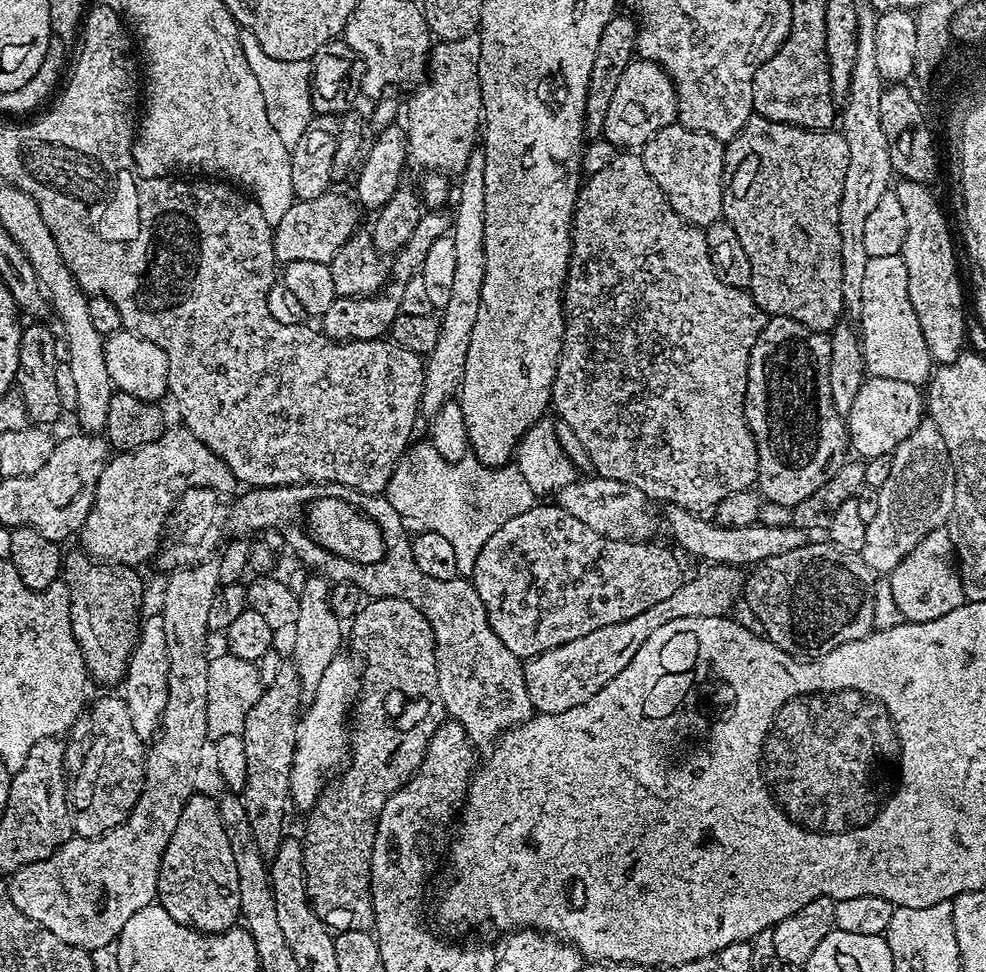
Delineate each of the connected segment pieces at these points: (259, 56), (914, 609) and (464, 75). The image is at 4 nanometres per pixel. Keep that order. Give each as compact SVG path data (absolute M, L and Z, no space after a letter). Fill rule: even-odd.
M247 30L240 33L242 54L246 54L246 62L250 62L250 70L254 70L254 78L258 78L258 90L262 90L262 101L266 104L266 118L270 126L278 133L278 138L291 149L298 138L302 138L302 130L312 120L312 65L307 60L286 62L278 58L270 58L258 46L256 39Z
M947 527L930 530L930 534L926 534L926 538L922 538L922 542L918 542L918 546L914 546L914 550L910 550L910 554L902 558L902 562L898 562L887 580L905 621L913 624L942 618L950 614L950 610L958 610L958 606L966 602L964 587L960 581L956 547Z
M473 34L453 41L441 40L430 53L430 71L408 100L408 155L426 168L445 168L448 172L463 172L470 154L477 149L478 133L482 128L482 94L478 78L480 38Z

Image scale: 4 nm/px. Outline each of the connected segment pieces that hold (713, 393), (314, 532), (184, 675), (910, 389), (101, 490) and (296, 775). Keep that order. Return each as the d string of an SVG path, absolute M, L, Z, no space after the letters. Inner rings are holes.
M620 150L617 151L615 155L616 157L614 157L613 160L606 161L589 180L587 177L587 179L581 183L580 193L576 199L576 209L572 215L572 257L568 263L568 277L564 283L564 339L560 342L560 361L556 367L556 377L552 383L551 407L554 409L554 412L556 408L557 414L560 415L559 419L566 426L570 426L570 430L574 430L578 442L582 442L582 446L588 455L589 465L594 469L595 475L629 483L631 486L636 486L638 490L642 490L649 498L655 497L656 488L665 488L666 491L673 492L673 494L677 496L675 499L678 501L681 508L691 510L704 510L702 508L708 508L708 510L712 510L715 509L717 504L722 503L730 494L747 492L756 484L756 476L758 475L758 450L756 449L756 439L753 438L750 426L746 422L744 399L746 398L746 386L748 385L748 363L750 362L750 354L754 350L754 342L758 342L758 334L766 323L766 313L764 313L764 311L758 307L756 301L753 300L751 291L724 284L722 278L718 278L716 267L712 261L710 240L704 237L705 229L700 226L693 226L686 223L686 221L672 209L670 202L664 196L664 191L658 186L658 182L654 182L650 170L646 170L646 162L644 161L643 155L636 150Z
M327 482L281 484L278 488L249 487L233 502L228 512L228 528L232 534L244 538L249 535L247 532L260 534L265 529L276 529L305 569L323 576L332 584L353 584L360 588L365 597L402 598L418 606L426 622L430 622L434 634L438 690L442 694L445 713L460 723L473 745L491 745L506 729L523 724L534 715L526 680L523 678L524 664L521 657L510 654L510 650L502 646L502 638L494 634L486 618L486 606L482 606L482 598L478 598L478 590L471 579L426 578L426 574L414 566L410 532L404 526L405 518L390 506L382 494L359 492L350 486Z
M204 558L186 568L177 568L167 578L169 580L168 585L164 588L164 609L159 613L162 618L162 626L166 626L166 658L168 659L166 710L160 715L159 729L154 739L146 748L144 758L144 789L140 792L140 797L135 806L129 810L128 817L118 826L114 826L114 830L110 830L106 834L95 836L94 838L82 838L81 836L73 835L71 838L65 839L64 843L56 849L53 856L47 856L44 860L39 860L33 864L24 864L17 872L13 872L7 877L6 887L8 896L14 902L14 906L18 906L18 910L22 910L22 914L26 914L26 918L38 922L46 930L50 930L50 934L58 934L58 938L62 938L62 942L66 942L70 946L78 946L79 948L91 950L98 946L112 944L116 937L120 935L122 926L126 926L126 921L130 919L130 914L138 914L138 910L142 910L147 904L151 904L157 899L156 883L158 882L158 874L160 873L162 854L170 842L170 834L174 834L174 826L178 826L178 818L182 818L182 810L186 806L186 802L197 791L196 775L200 772L200 755L204 752L204 742L206 743L209 739L206 722L207 672L210 661L210 653L208 654L208 635L210 635L210 629L208 623L210 622L210 602L221 585L220 575L218 574L218 563L215 559L208 560L208 558Z
M869 375L862 390L854 398L854 406L846 414L850 448L857 457L890 455L920 425L926 416L926 400L921 389L910 382Z
M183 426L165 427L163 434L154 442L146 442L146 446L138 446L129 452L116 452L104 465L102 474L96 483L96 493L90 514L86 514L84 525L78 533L79 547L93 560L109 564L127 564L141 566L153 559L160 547L161 539L166 532L166 525L177 505L177 501L190 487L204 487L223 494L232 487L237 487L238 481L232 471L190 430Z
M338 655L334 662L330 662L330 666L326 666L326 674L322 674L318 690L307 701L298 720L289 790L291 803L304 808L303 810L313 808L326 787L324 775L332 771L335 773L345 763L346 753L350 748L350 713L360 691L361 673L358 671L357 661L347 660L346 656Z

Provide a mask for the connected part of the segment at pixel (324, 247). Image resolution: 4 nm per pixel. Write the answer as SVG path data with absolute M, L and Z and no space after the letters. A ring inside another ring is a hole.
M336 190L323 192L318 198L296 200L290 210L286 210L282 222L274 225L272 246L277 261L284 266L296 260L331 264L334 254L338 254L340 247L358 230L356 223L360 220L361 209L349 200L339 196Z

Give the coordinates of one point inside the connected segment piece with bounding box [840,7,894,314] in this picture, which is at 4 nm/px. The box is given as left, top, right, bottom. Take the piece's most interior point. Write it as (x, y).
(869, 174)

